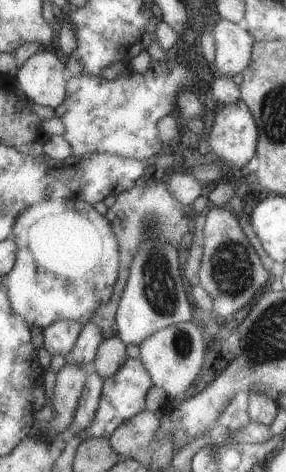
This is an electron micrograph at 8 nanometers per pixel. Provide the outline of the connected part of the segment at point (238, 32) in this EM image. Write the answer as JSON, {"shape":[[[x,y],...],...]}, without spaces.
{"shape":[[[214,18],[214,23],[208,31],[213,33],[215,41],[214,65],[217,70],[229,77],[245,71],[248,64],[251,62],[251,51],[254,38],[245,30],[243,25],[232,23],[227,19]]]}

